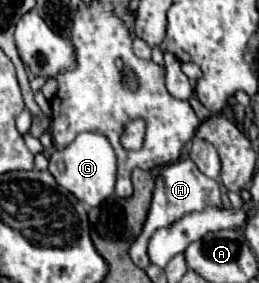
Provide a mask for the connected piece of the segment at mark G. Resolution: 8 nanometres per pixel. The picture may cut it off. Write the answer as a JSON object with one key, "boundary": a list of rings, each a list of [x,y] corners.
{"boundary":[[[82,133],[70,143],[68,147],[54,151],[50,157],[50,167],[48,171],[54,175],[54,179],[74,193],[80,201],[84,201],[90,207],[96,207],[102,203],[106,197],[114,193],[114,183],[116,183],[116,153],[110,147],[110,141],[106,135],[98,133]]]}

